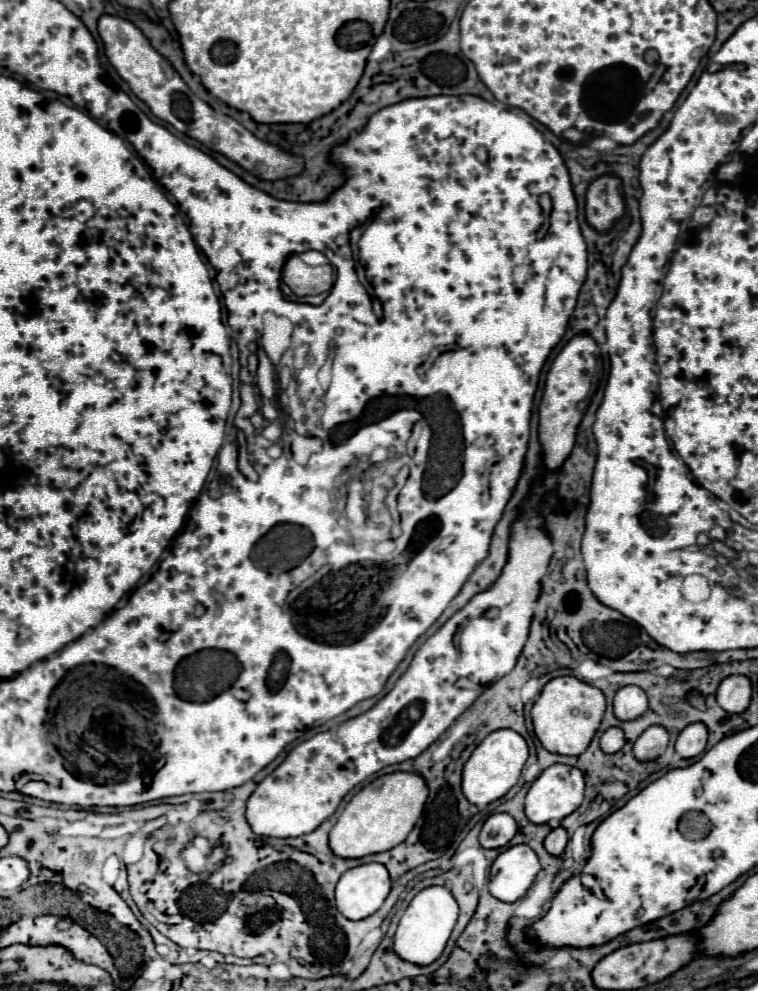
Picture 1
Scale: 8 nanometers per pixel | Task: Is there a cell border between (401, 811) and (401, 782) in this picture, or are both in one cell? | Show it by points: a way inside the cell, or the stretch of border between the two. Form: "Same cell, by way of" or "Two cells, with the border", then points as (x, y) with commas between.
Same cell, by way of (398, 797)

